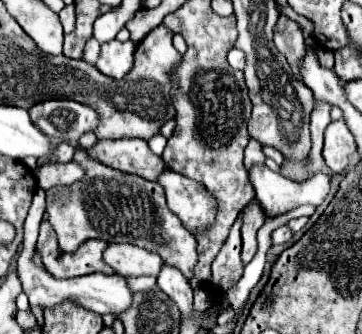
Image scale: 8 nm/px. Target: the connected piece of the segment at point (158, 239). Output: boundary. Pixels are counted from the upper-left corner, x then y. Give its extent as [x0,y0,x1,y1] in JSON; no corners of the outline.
[46,148,198,278]

